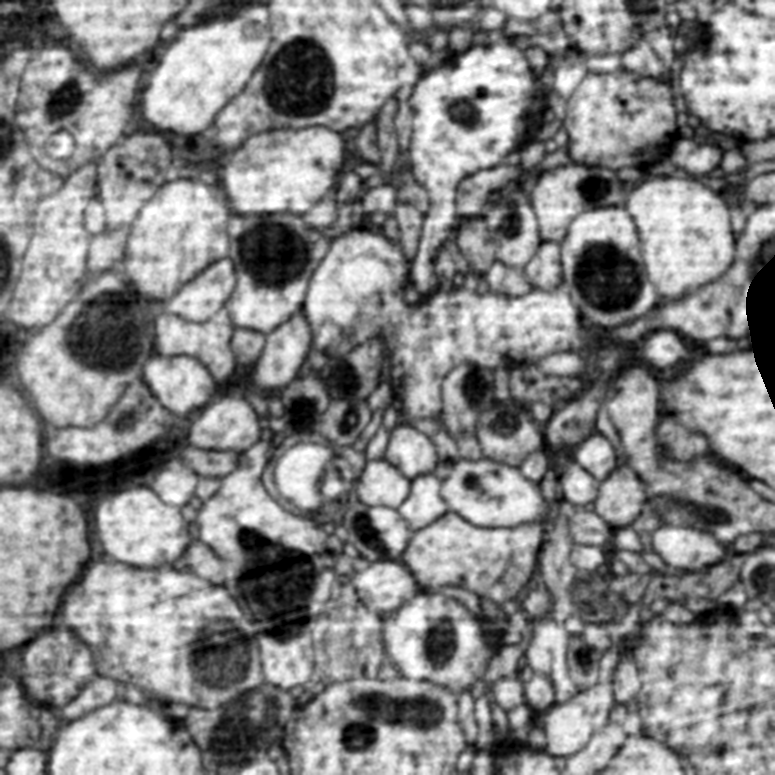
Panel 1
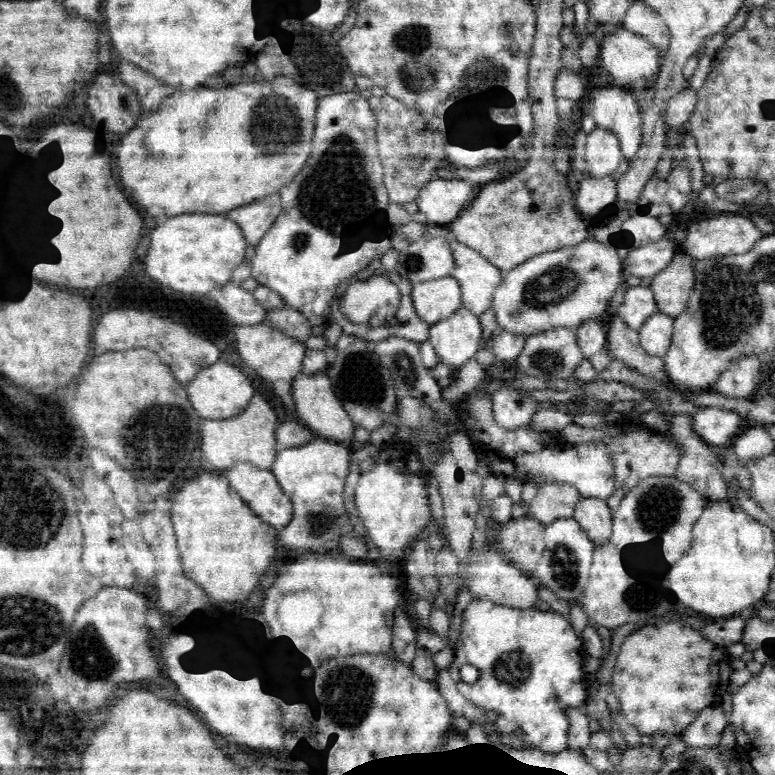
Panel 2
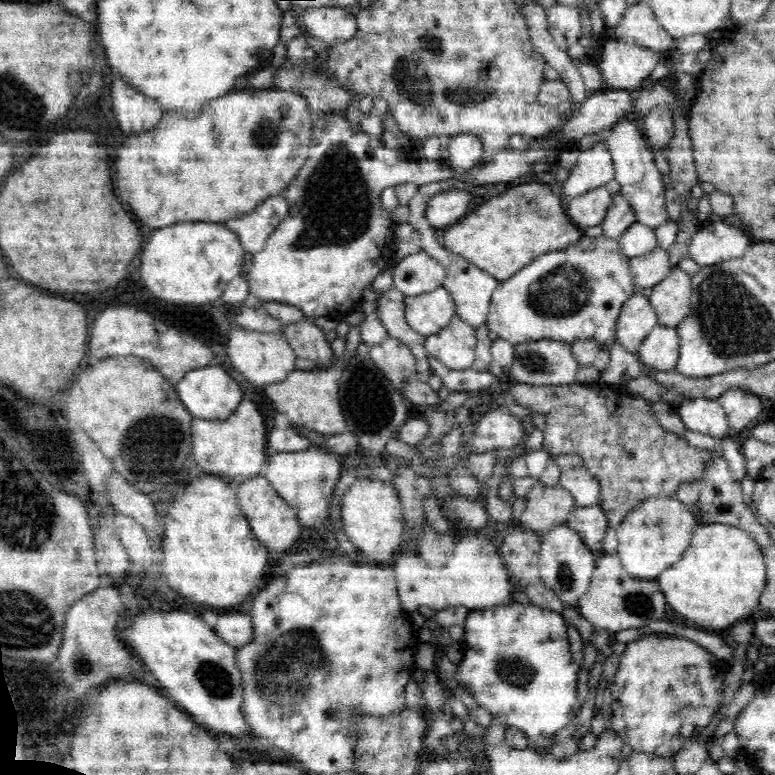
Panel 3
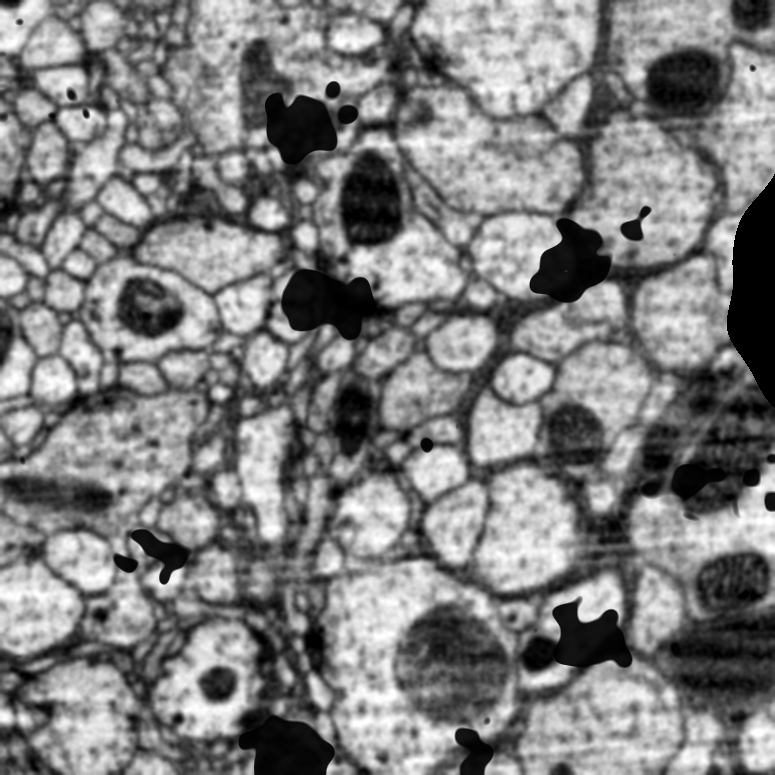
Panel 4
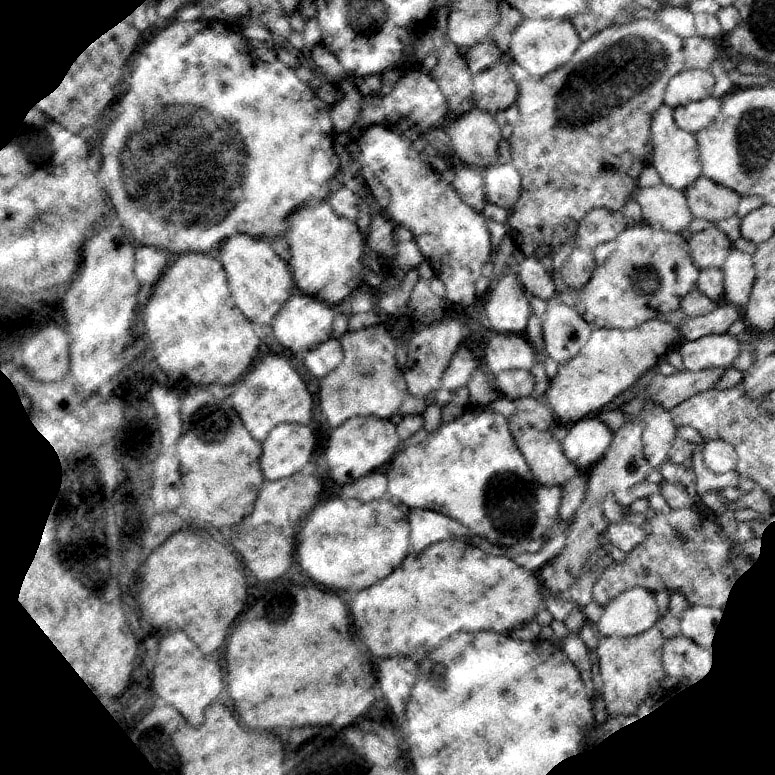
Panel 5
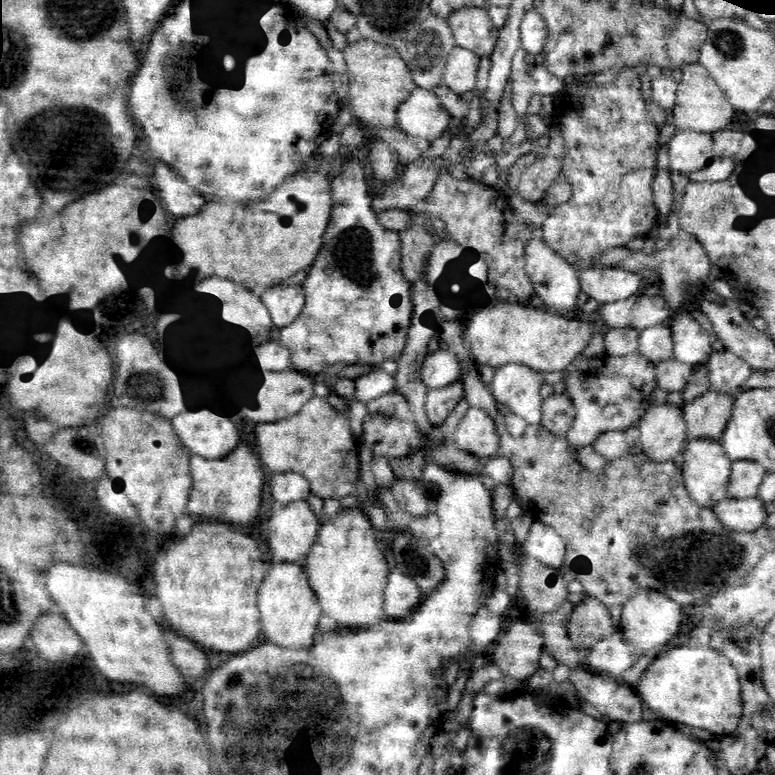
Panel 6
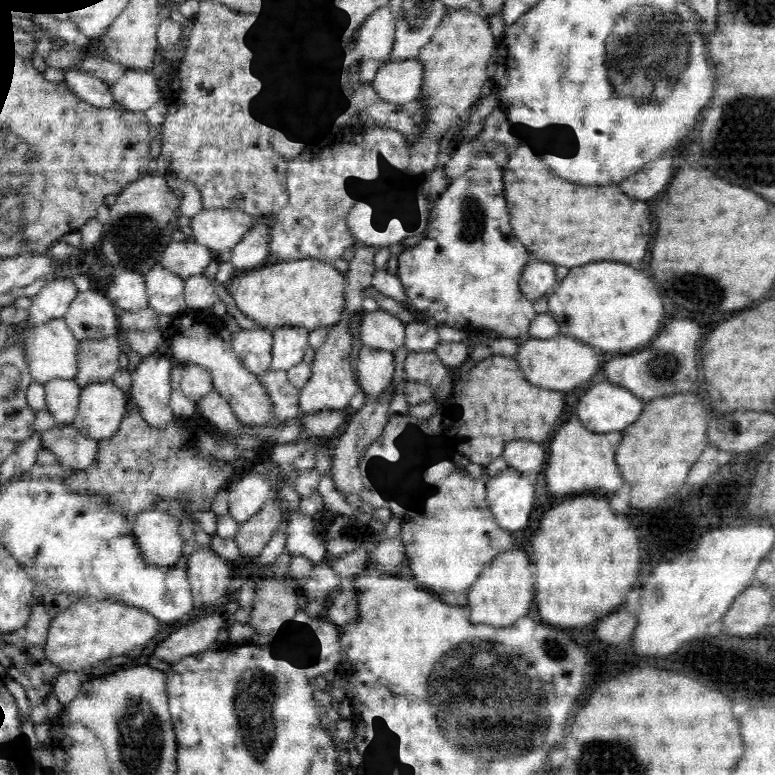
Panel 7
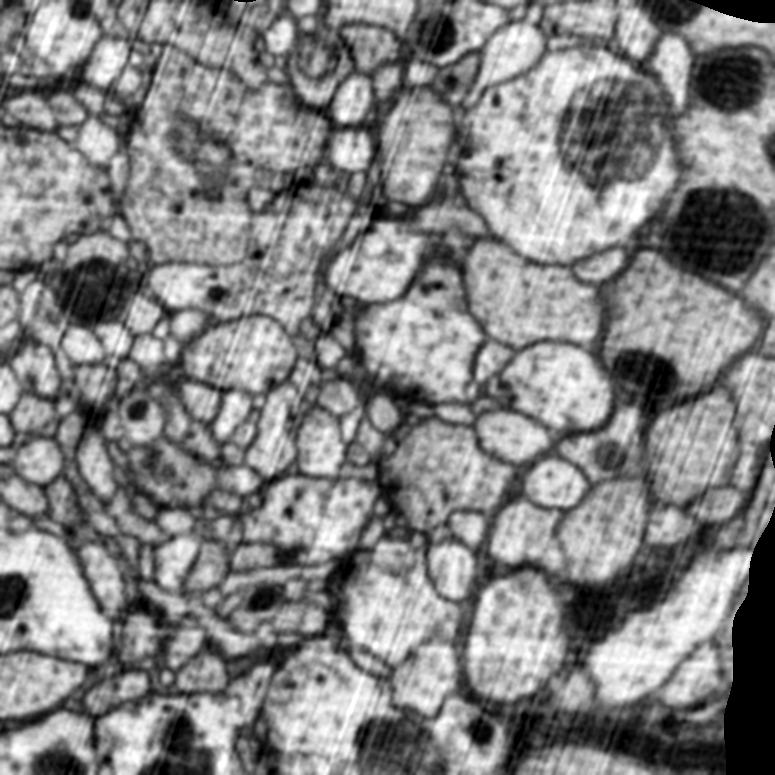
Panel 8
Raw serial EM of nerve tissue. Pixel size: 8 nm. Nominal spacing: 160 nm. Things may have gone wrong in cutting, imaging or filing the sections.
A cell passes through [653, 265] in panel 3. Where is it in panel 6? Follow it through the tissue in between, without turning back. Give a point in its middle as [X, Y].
[670, 376]

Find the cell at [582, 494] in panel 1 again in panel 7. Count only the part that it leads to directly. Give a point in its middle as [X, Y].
[152, 380]

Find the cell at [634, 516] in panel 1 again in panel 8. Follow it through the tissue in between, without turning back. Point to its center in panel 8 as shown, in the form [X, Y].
[32, 414]

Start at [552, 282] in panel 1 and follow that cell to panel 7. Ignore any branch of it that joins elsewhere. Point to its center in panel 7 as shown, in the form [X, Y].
[209, 575]

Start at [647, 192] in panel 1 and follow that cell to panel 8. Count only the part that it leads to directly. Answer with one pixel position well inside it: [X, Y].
[11, 687]

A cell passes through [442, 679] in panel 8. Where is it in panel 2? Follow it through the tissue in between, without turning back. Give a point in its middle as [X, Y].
[258, 488]

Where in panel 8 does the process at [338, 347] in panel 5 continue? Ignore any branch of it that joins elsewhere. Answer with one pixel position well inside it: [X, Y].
[470, 526]

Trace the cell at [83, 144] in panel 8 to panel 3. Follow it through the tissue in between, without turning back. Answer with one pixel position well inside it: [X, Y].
[623, 65]

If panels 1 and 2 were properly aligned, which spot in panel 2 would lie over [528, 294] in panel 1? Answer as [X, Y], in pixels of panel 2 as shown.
[581, 483]

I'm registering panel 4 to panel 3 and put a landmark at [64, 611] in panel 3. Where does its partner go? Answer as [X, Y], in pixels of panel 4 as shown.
[669, 582]

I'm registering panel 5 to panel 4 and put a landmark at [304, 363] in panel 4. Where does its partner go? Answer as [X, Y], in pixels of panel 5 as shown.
[483, 334]

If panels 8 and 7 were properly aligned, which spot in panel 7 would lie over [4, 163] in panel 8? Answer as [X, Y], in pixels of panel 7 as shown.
[44, 130]

